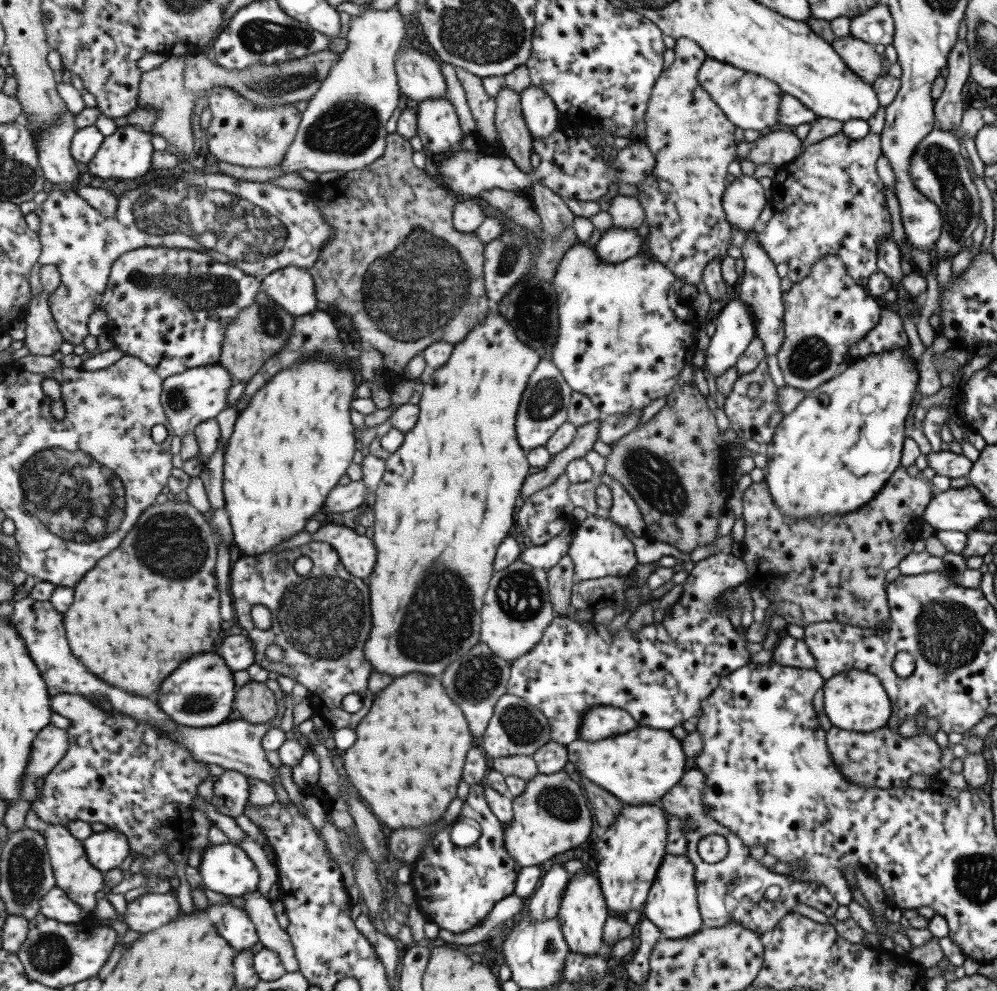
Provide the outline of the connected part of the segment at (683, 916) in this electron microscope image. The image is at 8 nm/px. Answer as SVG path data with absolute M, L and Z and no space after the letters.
M664 854L653 878L647 898L640 910L641 918L652 922L661 933L662 939L677 940L695 934L703 927L696 903L696 890L693 878L693 863L685 854Z

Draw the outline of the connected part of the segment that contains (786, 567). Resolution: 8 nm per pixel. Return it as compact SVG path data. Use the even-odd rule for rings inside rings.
M899 466L881 490L858 510L845 514L824 514L817 518L794 518L786 516L772 503L767 483L762 480L751 483L742 494L742 519L744 535L742 561L747 567L748 585L758 588L760 593L775 603L771 613L781 616L786 624L805 628L813 622L838 622L862 629L879 628L883 623L888 629L889 607L885 596L886 582L883 577L889 568L898 566L899 561L911 552L911 544L919 538L921 516L929 502L929 492L933 485L922 480L920 472L914 477L907 475L905 468ZM767 573L765 583L760 586L755 574Z

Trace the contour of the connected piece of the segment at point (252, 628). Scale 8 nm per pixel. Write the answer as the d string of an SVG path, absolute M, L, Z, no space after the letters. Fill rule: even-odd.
M311 541L305 545L301 545L297 548L291 550L280 551L278 553L273 553L271 551L266 552L262 555L255 555L254 557L249 556L241 556L229 570L229 578L230 578L230 587L229 594L232 595L231 606L233 607L234 619L238 622L238 625L246 631L246 633L253 639L254 645L256 646L256 664L260 667L264 668L267 671L275 671L279 675L283 675L285 677L289 677L293 681L301 684L308 690L308 700L313 710L313 716L320 717L323 722L329 724L334 730L339 728L357 728L359 726L359 722L369 714L369 710L371 710L371 706L373 706L373 700L375 700L375 694L369 690L369 680L371 680L372 673L375 672L375 668L372 665L372 662L369 662L367 658L367 652L365 648L365 644L367 644L367 640L369 640L369 634L371 634L371 630L373 628L372 621L372 606L370 602L370 586L367 581L364 579L357 579L356 575L352 575L346 568L342 560L340 559L340 554L337 552L336 547L328 542L317 542ZM301 556L308 556L310 560L313 562L313 567L309 572L309 575L303 576L295 573L295 568L293 568L292 564L295 564L295 560L297 558L301 558ZM278 560L286 560L288 562L286 571L277 571L275 568L276 561ZM258 604L264 604L271 609L273 612L273 628L269 630L259 630L259 627L253 622L252 610L253 606ZM273 644L278 644L285 653L283 660L281 662L269 662L269 658L267 658L267 648L269 646L273 646ZM347 694L356 694L359 695L362 699L365 698L365 710L359 710L355 714L349 714L349 712L345 712L345 708L343 708L343 698L347 696Z

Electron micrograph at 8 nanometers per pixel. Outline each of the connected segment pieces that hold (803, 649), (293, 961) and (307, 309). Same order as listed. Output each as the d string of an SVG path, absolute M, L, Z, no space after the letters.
M783 630L772 649L772 662L785 666L814 668L814 660L802 639L795 639Z
M257 890L241 897L245 900L243 909L249 913L256 924L263 948L270 948L279 954L289 973L299 971L300 963L296 958L295 945L286 929L279 926L271 901Z
M289 267L273 272L262 281L262 290L268 292L285 310L288 310L295 318L309 314L317 308L321 308L321 302L316 295L316 283L307 269Z

